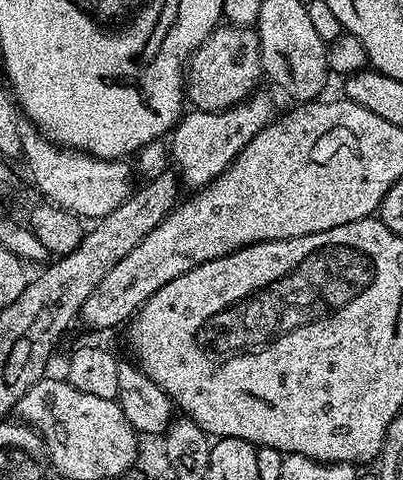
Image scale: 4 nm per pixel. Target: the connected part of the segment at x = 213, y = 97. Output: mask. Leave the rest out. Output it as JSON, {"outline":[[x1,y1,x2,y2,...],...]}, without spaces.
{"outline":[[219,25,193,51,185,69,185,93,188,102,199,111,222,111,240,103,250,93,258,90,257,82,262,82,261,50,259,37,253,27]]}

